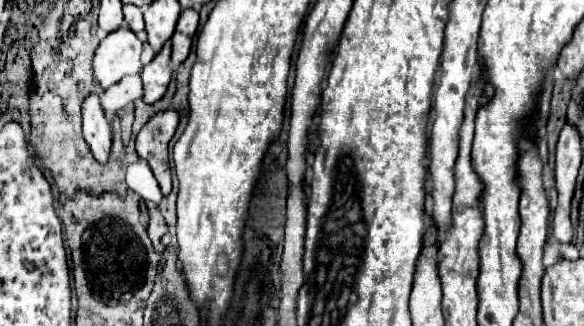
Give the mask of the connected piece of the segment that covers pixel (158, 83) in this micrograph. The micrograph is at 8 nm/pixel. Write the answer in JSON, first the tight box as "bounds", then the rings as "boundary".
{"bounds":[141,42,171,104],"boundary":[[[167,42],[161,52],[141,70],[141,78],[143,78],[143,102],[145,104],[153,104],[157,102],[165,90],[167,84],[171,80],[171,70],[169,70],[169,60],[171,60],[171,42]]]}

